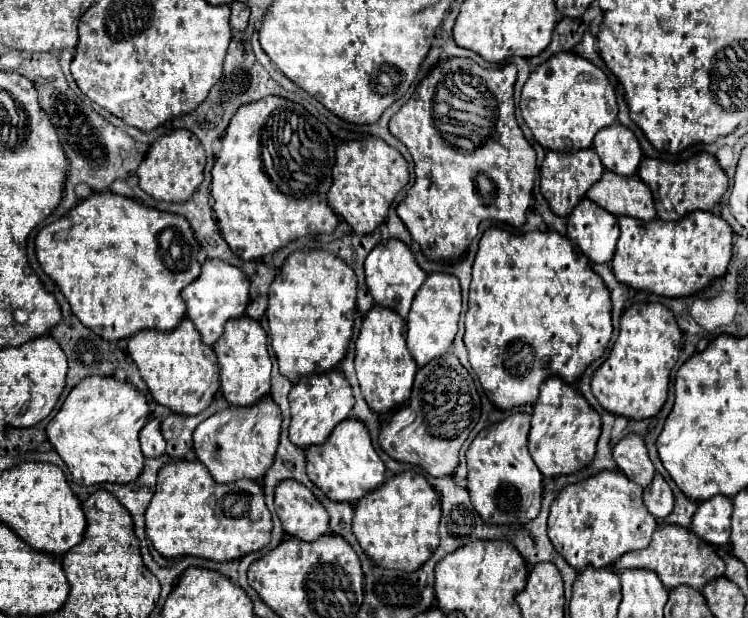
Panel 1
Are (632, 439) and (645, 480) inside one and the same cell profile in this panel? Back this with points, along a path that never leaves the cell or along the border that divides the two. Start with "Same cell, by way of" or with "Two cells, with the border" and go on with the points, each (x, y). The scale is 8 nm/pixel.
Same cell, by way of (650, 472)

